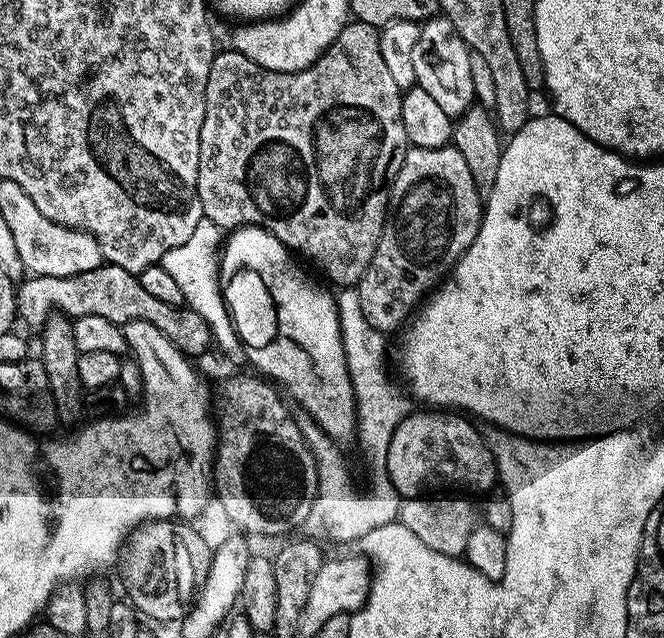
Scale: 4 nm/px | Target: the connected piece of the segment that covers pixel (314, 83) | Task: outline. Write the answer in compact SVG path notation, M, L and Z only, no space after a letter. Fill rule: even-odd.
M353 19L334 38L334 42L313 64L301 72L275 72L250 62L241 52L235 50L217 51L210 66L210 78L206 82L206 114L202 122L200 135L200 157L198 158L198 198L202 202L204 219L217 224L222 230L237 228L265 228L278 242L282 242L293 254L313 260L334 283L339 286L356 286L364 277L364 271L374 258L378 238L384 229L384 219L388 216L388 193L390 181L398 174L404 156L410 147L406 138L406 126L402 126L402 90L390 70L386 67L386 58L382 58L380 28Z

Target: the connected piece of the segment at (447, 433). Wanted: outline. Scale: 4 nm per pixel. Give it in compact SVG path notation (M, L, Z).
M420 410L424 412L416 412L411 416L411 414L405 415L403 419L401 419L400 423L396 425L396 429L394 430L394 434L390 438L390 446L388 447L388 477L390 478L390 482L394 486L394 490L399 494L402 498L407 497L423 497L425 494L431 493L431 488L469 488L472 492L488 492L491 493L493 489L492 487L497 487L498 477L496 474L496 463L494 462L494 458L490 454L490 450L488 449L488 441L482 435L480 436L480 432L475 428L477 425L473 423L471 419L465 418L460 414L449 414L444 410Z

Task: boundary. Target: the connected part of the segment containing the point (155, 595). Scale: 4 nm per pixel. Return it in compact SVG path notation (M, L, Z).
M145 521L135 529L121 551L118 573L125 597L141 617L180 622L206 580L213 556L213 545L185 521Z

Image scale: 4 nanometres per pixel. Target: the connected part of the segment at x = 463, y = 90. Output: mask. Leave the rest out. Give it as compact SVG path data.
M437 14L431 20L425 20L420 24L418 42L414 45L415 87L432 95L447 116L461 116L466 109L476 104L474 78L470 78L472 55L462 34L454 30L454 22L450 22L442 14Z

